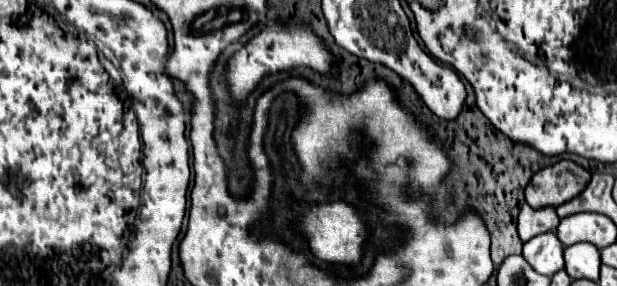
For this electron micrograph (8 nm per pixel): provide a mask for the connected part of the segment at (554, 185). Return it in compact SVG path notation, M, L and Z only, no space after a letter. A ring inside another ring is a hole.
M560 161L556 165L540 169L532 177L532 181L526 187L526 203L532 209L540 209L540 207L548 207L548 205L558 207L558 205L574 199L576 195L580 195L584 191L584 187L588 185L588 181L590 181L590 171L586 171L584 167L576 165L574 161Z

